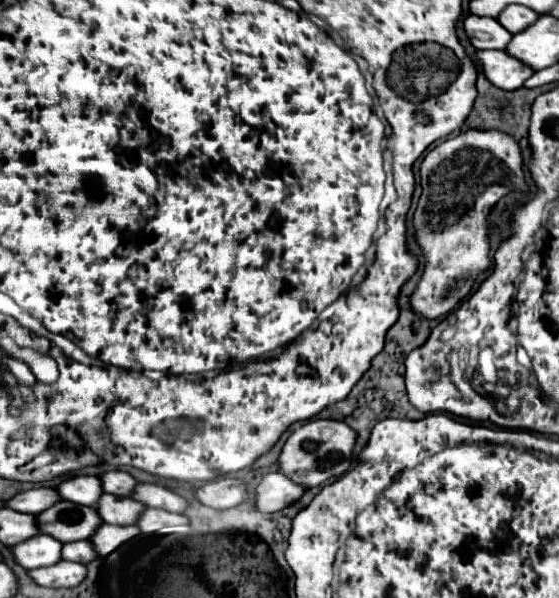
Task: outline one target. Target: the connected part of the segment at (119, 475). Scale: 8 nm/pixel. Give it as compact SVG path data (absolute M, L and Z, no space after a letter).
M107 471L103 475L99 475L105 487L105 493L113 493L119 497L131 497L135 487L139 485L137 479L133 479L129 473L125 471Z

